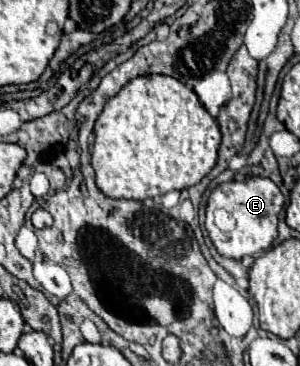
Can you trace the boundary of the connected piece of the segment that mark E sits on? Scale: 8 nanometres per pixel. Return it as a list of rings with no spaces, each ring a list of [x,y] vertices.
[[[246,177],[244,181],[222,183],[212,191],[212,195],[208,199],[208,207],[206,207],[208,237],[212,239],[218,253],[224,257],[230,257],[230,259],[242,259],[244,255],[262,253],[262,251],[270,249],[274,239],[278,237],[278,215],[280,215],[282,207],[284,207],[284,195],[274,185],[274,181],[270,181],[266,177]]]

